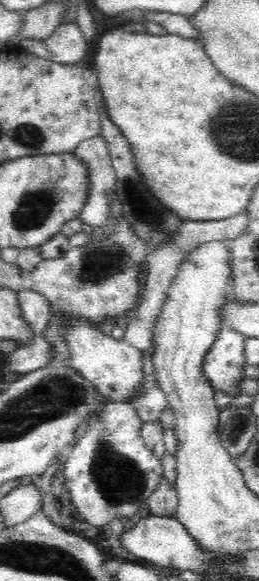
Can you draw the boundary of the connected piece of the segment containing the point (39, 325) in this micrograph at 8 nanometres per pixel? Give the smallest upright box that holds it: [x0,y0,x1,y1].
[18,290,52,335]

